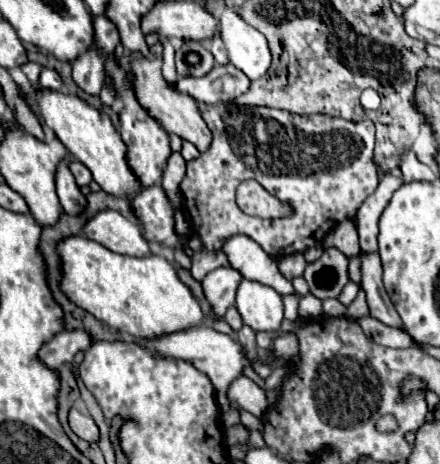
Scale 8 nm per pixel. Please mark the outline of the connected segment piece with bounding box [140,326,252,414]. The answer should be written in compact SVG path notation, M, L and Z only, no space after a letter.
M198 326L198 328L192 328L192 330L186 330L186 332L176 332L176 334L168 334L168 336L162 336L158 340L140 340L140 344L146 344L148 348L156 350L160 356L172 356L172 358L182 358L182 360L188 360L192 362L198 370L202 370L214 384L216 388L216 400L218 400L218 406L220 410L226 414L228 408L230 408L230 402L226 398L226 388L228 384L238 378L242 374L242 370L246 366L252 366L252 362L248 360L246 352L244 352L244 346L234 340L232 336L228 334L222 334L222 332L216 332L214 328L210 326Z

